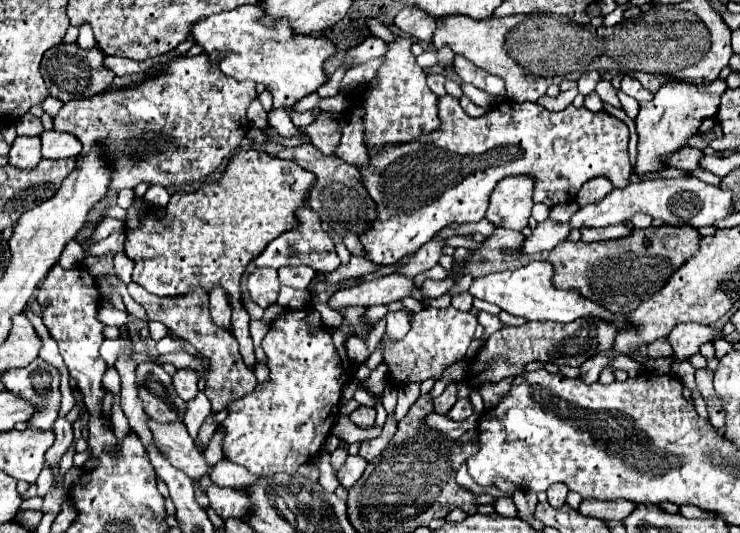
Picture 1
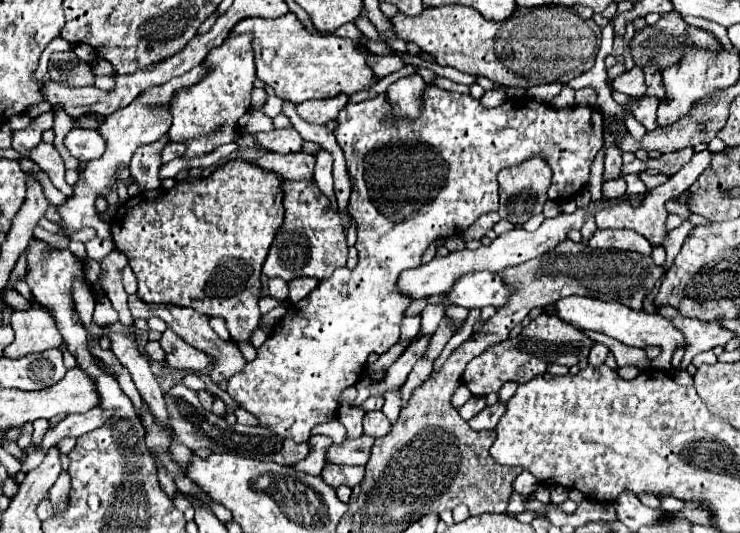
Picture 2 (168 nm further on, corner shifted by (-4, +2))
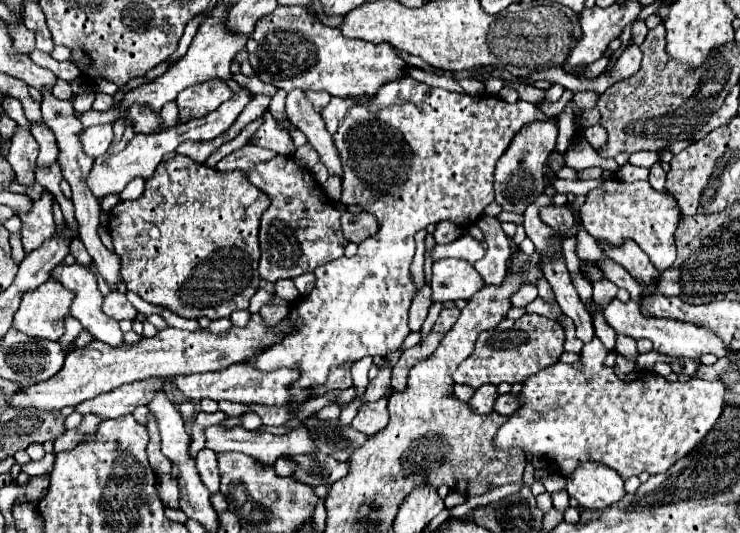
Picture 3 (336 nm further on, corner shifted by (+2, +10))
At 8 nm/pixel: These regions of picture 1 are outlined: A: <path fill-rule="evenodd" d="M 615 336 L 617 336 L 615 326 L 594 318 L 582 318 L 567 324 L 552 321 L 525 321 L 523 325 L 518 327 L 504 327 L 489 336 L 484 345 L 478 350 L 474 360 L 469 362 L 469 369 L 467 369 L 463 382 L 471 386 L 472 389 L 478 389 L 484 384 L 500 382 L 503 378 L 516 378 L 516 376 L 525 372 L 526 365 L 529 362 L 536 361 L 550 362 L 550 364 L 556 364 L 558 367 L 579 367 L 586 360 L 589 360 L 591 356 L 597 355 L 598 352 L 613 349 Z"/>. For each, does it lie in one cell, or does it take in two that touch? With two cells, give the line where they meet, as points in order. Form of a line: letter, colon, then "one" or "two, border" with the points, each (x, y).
A: one

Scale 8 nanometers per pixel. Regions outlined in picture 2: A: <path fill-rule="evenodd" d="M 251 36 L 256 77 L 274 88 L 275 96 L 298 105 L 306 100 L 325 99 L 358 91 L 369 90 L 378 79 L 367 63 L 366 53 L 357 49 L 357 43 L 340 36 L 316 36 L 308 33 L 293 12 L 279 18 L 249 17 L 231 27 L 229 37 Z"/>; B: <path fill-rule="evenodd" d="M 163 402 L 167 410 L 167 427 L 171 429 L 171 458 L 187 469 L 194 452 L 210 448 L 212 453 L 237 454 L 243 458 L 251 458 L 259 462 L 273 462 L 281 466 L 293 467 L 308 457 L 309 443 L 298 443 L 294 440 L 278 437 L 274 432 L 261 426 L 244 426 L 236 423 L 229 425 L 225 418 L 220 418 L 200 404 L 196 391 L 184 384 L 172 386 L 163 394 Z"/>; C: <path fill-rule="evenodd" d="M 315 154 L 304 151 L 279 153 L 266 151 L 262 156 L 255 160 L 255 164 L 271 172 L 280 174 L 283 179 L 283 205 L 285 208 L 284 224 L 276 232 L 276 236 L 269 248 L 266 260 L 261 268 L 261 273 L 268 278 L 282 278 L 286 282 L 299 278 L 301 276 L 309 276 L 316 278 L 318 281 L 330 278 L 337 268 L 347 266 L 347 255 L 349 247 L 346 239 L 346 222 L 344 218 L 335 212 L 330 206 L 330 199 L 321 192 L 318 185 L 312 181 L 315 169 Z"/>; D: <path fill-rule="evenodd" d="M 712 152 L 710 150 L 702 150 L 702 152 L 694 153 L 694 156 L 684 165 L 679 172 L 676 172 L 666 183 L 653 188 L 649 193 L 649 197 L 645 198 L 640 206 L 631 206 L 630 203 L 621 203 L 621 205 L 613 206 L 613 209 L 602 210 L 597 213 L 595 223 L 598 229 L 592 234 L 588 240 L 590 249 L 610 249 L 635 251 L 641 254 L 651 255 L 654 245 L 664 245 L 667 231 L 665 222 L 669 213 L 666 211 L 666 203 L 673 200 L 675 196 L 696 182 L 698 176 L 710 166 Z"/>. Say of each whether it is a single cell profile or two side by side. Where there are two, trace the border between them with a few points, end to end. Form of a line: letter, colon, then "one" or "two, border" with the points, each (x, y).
A: one
B: two, border (172, 438), (186, 445), (193, 452)
C: two, border (283, 179), (297, 180), (311, 180)
D: two, border (598, 229), (607, 227), (633, 229), (641, 233), (653, 245)

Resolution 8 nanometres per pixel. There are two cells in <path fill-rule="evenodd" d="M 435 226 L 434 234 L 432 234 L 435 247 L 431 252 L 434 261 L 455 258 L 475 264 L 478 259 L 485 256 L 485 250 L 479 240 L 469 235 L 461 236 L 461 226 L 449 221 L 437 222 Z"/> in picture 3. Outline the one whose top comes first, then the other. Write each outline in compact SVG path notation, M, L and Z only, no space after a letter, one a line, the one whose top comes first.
M440 221L435 223L435 226L434 234L432 234L435 245L450 244L461 237L461 226L454 224L454 222Z
M461 236L458 237L458 240L450 242L450 244L435 245L431 252L431 257L434 261L455 258L475 264L478 259L482 259L485 256L485 250L480 243L479 240L474 239L472 236Z

